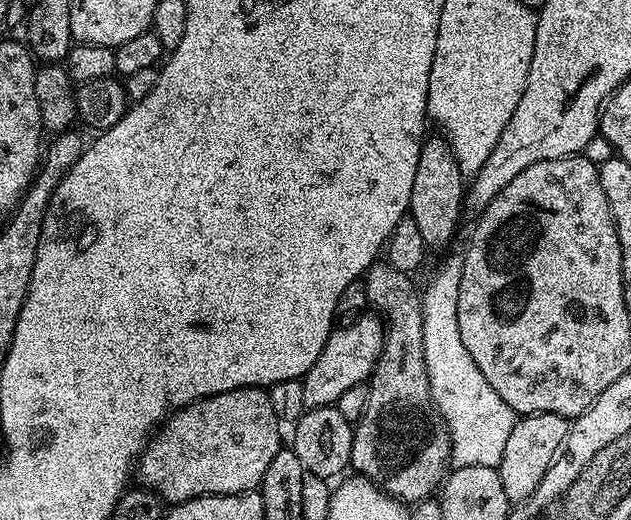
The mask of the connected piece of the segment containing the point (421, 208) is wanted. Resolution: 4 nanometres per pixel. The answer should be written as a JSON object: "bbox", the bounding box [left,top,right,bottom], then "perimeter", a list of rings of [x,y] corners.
{"bbox":[409,137,464,250],"perimeter":[[[427,137],[422,144],[420,164],[416,164],[416,176],[412,180],[412,200],[409,217],[416,220],[424,244],[431,250],[438,250],[450,238],[458,216],[464,212],[464,175],[458,166],[449,141],[445,137]]]}

